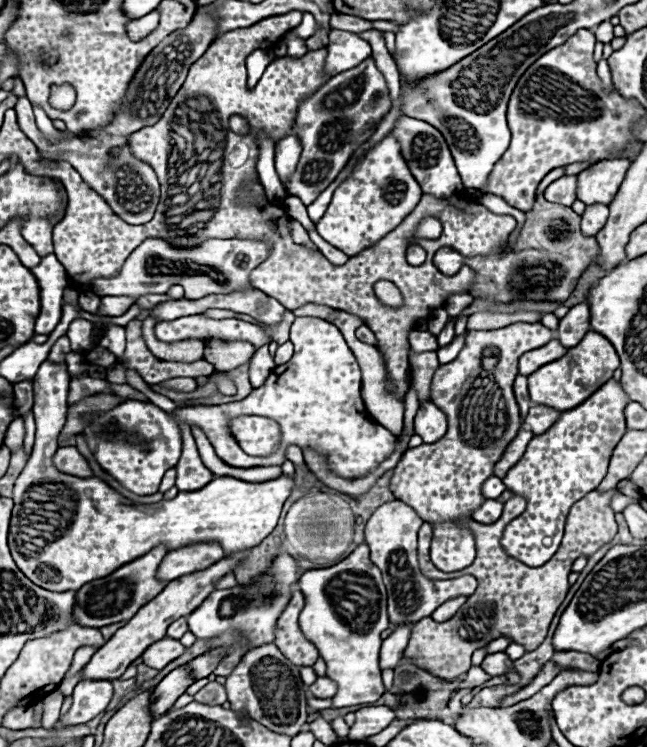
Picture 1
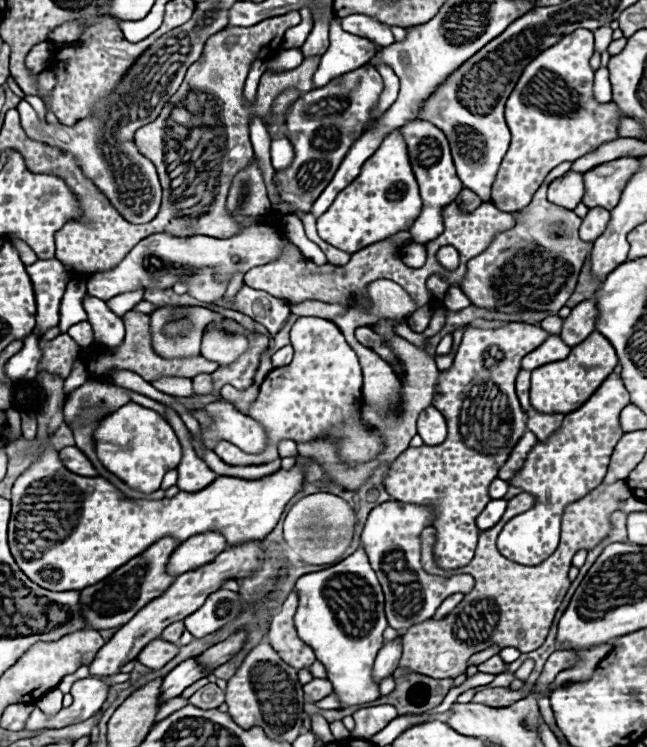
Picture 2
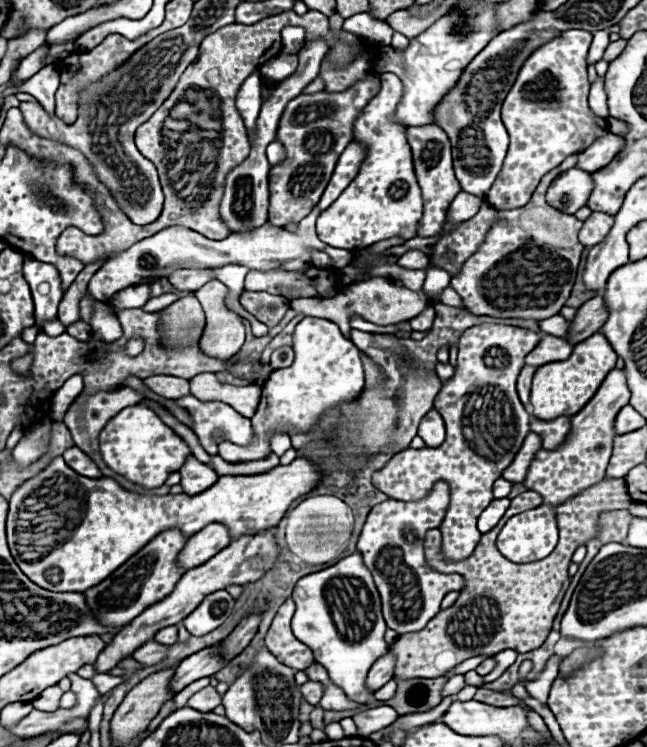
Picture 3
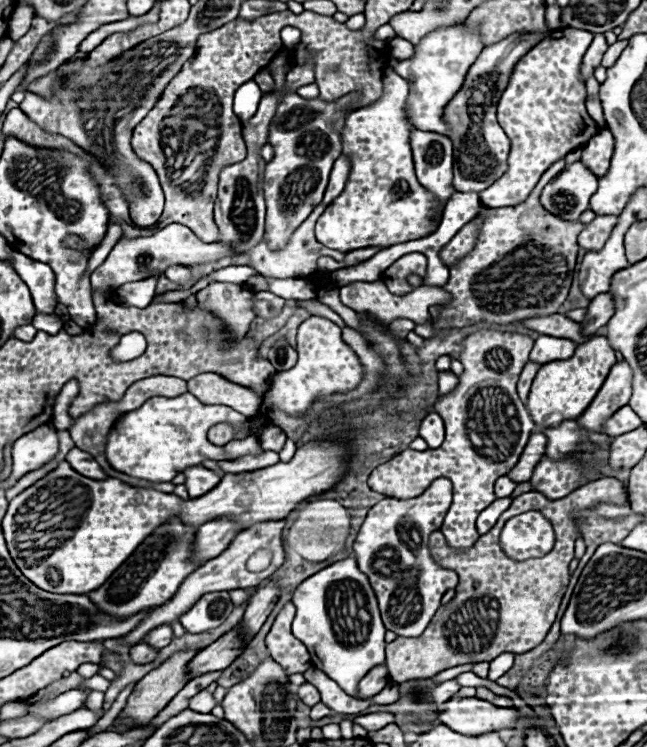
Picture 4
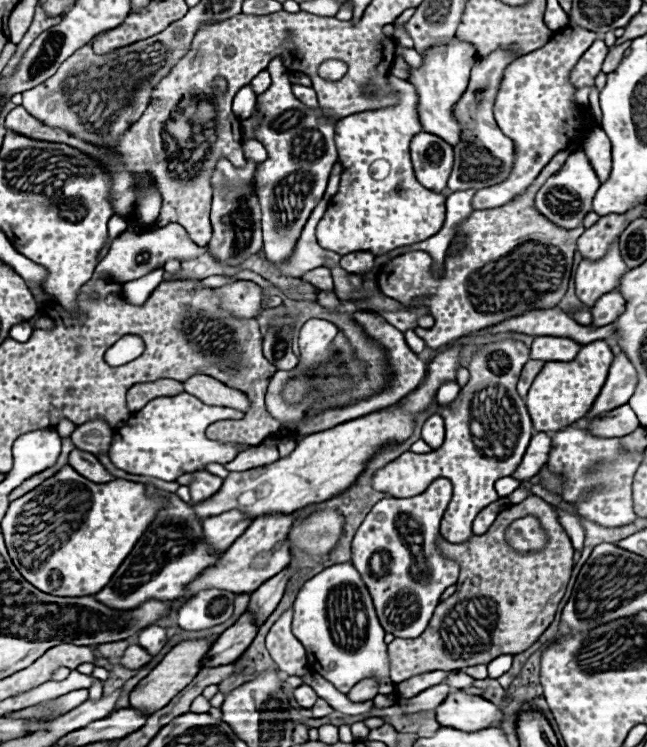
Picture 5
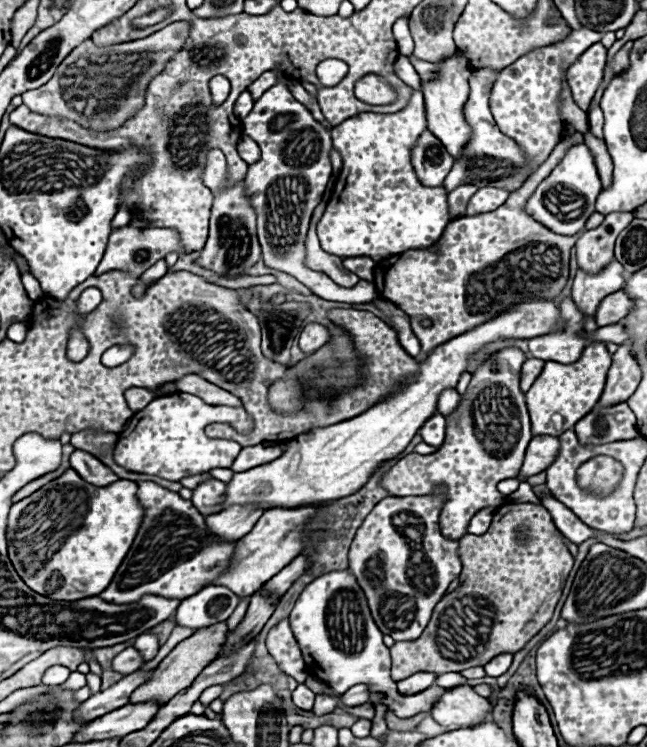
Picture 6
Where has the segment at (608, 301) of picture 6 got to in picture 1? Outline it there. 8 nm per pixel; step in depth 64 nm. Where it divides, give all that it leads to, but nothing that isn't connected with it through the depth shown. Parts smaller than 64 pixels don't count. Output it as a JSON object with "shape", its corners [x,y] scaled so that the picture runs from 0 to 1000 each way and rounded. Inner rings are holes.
{"shape":[[[900,404],[884,410],[878,420],[866,426],[859,452],[866,455],[866,461],[875,461],[875,466],[881,466],[900,455],[906,442],[912,442],[912,415],[909,415],[909,407]]]}

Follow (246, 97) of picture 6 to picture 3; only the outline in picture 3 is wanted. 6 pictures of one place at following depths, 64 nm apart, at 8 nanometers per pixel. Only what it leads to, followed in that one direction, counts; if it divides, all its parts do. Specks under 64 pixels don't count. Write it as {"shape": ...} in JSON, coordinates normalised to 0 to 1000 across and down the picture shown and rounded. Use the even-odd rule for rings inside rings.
{"shape":[[[393,94],[380,110],[374,112],[371,123],[368,123],[368,145],[371,145],[371,153],[377,158],[377,166],[386,177],[396,174],[396,161],[399,161],[399,150],[402,150],[402,96]]]}

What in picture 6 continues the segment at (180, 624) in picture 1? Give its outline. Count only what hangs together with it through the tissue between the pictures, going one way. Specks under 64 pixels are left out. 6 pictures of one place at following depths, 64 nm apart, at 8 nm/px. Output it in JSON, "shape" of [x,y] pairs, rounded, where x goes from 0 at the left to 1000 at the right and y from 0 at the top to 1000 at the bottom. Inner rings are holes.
{"shape":[[[235,843],[216,849],[216,851],[210,854],[207,867],[213,867],[213,873],[223,878],[223,884],[235,884],[235,881],[241,878],[244,867],[247,867],[247,862],[244,862],[244,849],[238,849]]]}

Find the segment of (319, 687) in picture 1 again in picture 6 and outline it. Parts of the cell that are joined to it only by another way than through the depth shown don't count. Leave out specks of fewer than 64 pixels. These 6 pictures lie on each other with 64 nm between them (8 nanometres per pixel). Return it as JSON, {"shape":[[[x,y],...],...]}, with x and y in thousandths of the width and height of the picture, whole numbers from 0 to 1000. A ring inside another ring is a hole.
{"shape":[[[461,916],[461,921],[451,926],[451,937],[454,937],[454,942],[461,945],[461,948],[467,948],[467,950],[482,950],[482,945],[485,945],[485,926],[476,921],[476,918],[470,918],[470,916]]]}

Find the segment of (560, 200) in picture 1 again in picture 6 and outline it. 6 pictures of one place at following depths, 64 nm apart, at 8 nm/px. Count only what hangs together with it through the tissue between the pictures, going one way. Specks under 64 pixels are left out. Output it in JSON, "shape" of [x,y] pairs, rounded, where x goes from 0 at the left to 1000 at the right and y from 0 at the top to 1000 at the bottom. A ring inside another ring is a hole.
{"shape":[[[903,193],[884,195],[875,209],[866,214],[866,220],[853,228],[853,233],[828,252],[828,257],[819,262],[816,273],[813,273],[813,284],[819,289],[825,289],[832,297],[838,297],[844,305],[850,305],[859,313],[872,313],[872,316],[884,316],[887,311],[896,311],[909,295],[912,286],[918,286],[918,268],[927,260],[930,246],[918,222],[918,212],[912,206],[912,201]],[[875,257],[881,262],[890,262],[893,268],[903,268],[900,276],[900,286],[893,292],[878,295],[875,284],[881,284],[881,270],[872,268],[869,262],[875,262]]]}

